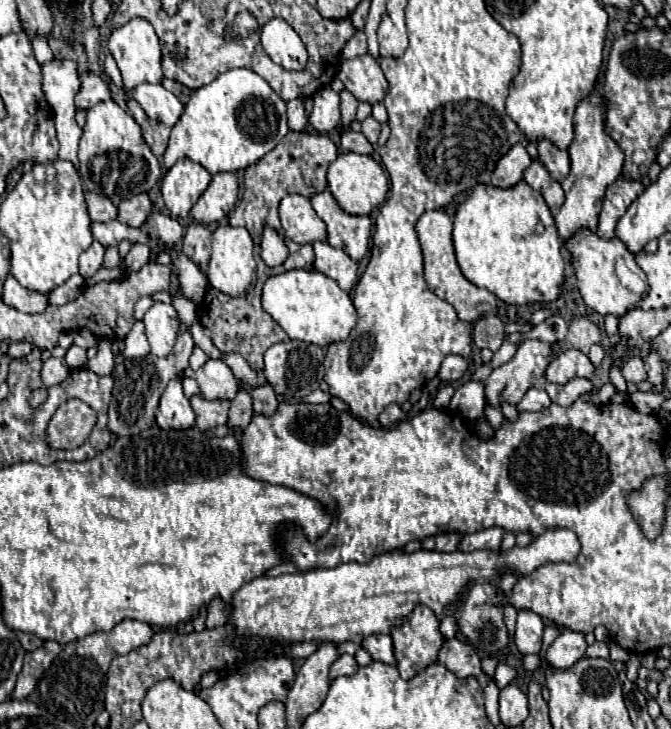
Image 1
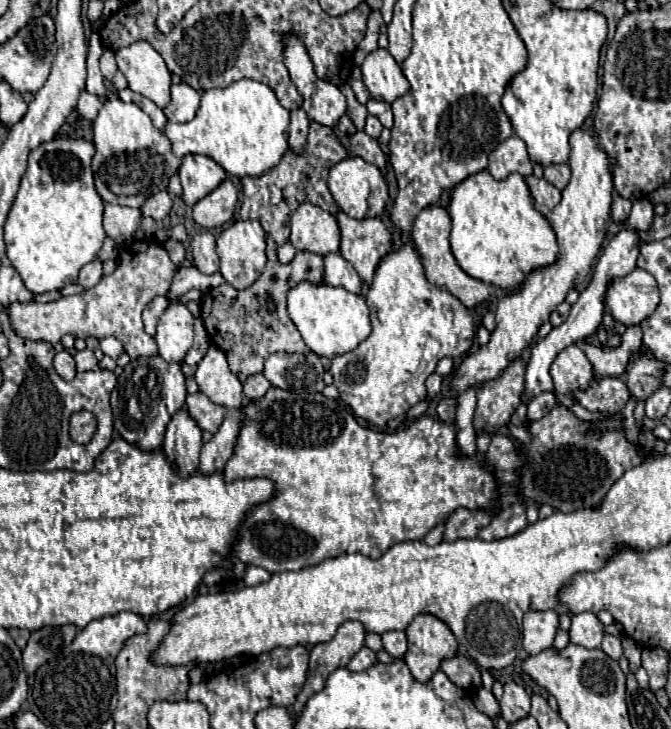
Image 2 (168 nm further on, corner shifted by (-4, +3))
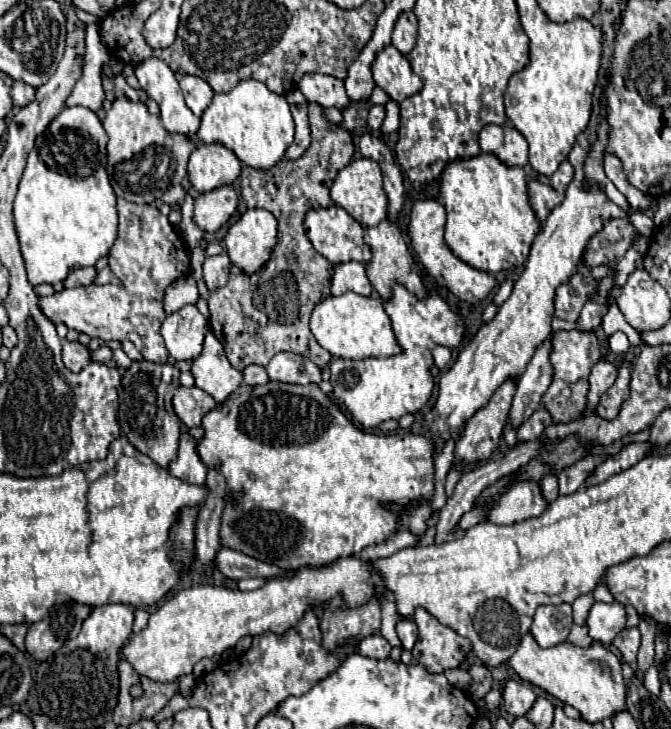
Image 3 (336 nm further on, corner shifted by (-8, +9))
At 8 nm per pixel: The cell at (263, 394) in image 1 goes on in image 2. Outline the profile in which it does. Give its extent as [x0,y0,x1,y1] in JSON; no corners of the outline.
[243,374,271,400]

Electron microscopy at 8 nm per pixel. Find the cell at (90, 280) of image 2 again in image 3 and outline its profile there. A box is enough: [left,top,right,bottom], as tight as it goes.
[65,268,97,288]

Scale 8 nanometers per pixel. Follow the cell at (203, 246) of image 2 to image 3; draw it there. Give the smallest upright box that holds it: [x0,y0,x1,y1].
[203,252,231,292]

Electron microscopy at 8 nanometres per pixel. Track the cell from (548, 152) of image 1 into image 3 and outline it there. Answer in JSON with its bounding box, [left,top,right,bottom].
[551,160,573,192]

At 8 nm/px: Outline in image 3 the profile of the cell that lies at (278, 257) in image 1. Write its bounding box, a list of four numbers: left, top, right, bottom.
[305,206,371,264]

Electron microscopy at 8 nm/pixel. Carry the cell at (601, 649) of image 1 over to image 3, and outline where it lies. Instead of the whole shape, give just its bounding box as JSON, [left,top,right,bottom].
[613,628,641,675]

